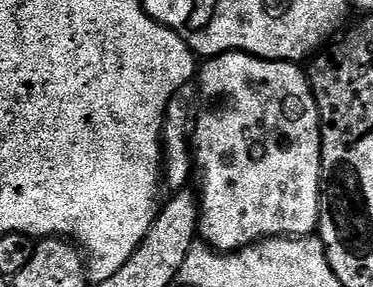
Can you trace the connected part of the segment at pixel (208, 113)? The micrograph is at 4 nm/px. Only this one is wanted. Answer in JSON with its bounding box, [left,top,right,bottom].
[193,53,323,253]

